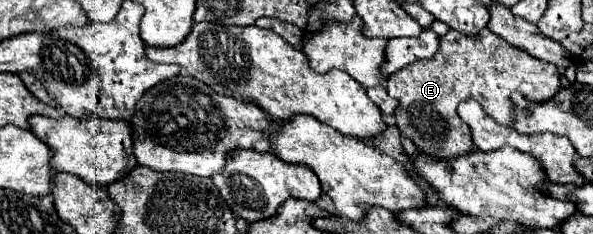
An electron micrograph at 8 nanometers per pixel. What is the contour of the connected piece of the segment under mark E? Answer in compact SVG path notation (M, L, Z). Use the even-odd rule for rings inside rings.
M482 29L476 37L448 31L440 37L440 47L434 57L414 61L392 73L386 81L388 95L398 99L394 113L396 127L402 135L408 135L418 149L434 153L434 157L450 157L450 153L468 153L474 149L468 125L464 125L456 113L460 101L476 99L494 121L510 125L514 111L510 95L514 91L526 93L532 101L548 101L558 89L560 73L554 65L506 43L490 29Z

